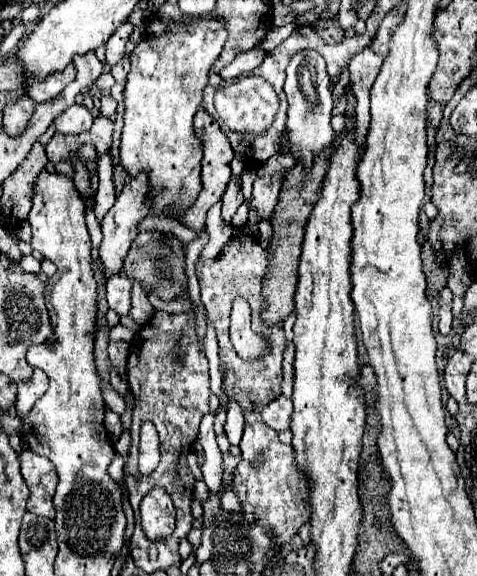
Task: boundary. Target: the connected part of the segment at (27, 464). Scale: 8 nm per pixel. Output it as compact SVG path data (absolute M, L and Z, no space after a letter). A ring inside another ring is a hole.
M23 450L19 454L21 460L21 474L31 490L31 496L27 500L27 510L39 516L53 518L55 508L53 508L53 494L57 486L57 472L55 464L43 456L37 456L31 450Z

